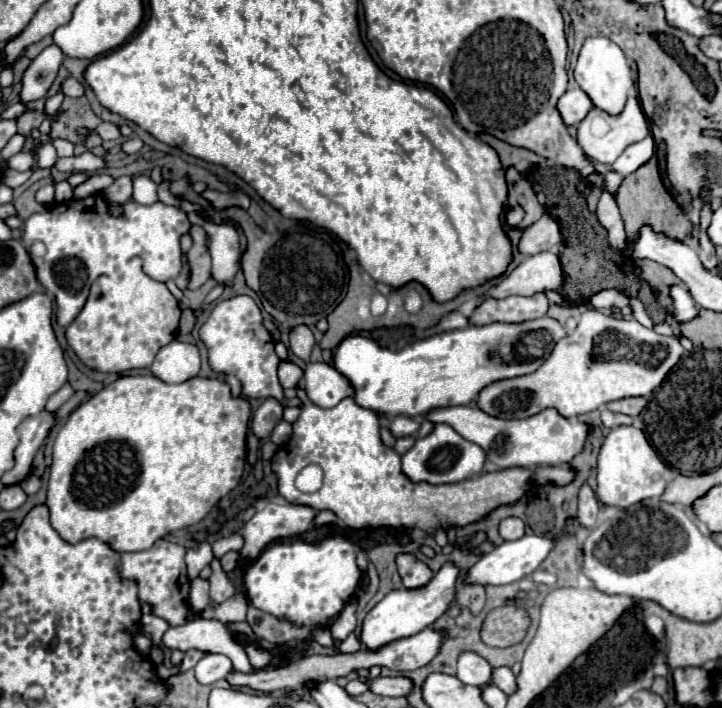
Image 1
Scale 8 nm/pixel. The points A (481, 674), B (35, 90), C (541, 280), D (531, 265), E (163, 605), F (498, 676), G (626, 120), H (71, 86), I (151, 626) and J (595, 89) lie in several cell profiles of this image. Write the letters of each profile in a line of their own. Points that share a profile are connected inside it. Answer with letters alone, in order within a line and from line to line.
A
B
C D
E
F
G
H
I
J

